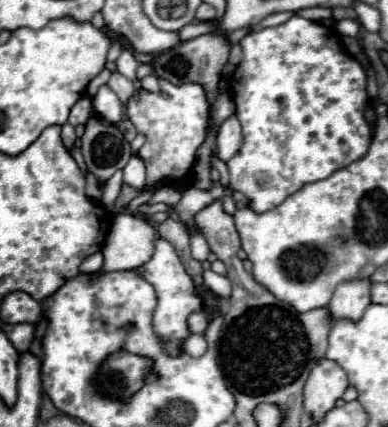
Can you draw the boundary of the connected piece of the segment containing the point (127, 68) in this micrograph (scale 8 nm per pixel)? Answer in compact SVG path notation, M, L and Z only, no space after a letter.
M123 51L123 53L121 53L121 57L117 59L117 71L119 71L121 75L125 75L127 79L131 79L131 81L135 81L135 83L139 85L137 77L135 77L137 67L139 67L139 61L135 59L133 51Z

